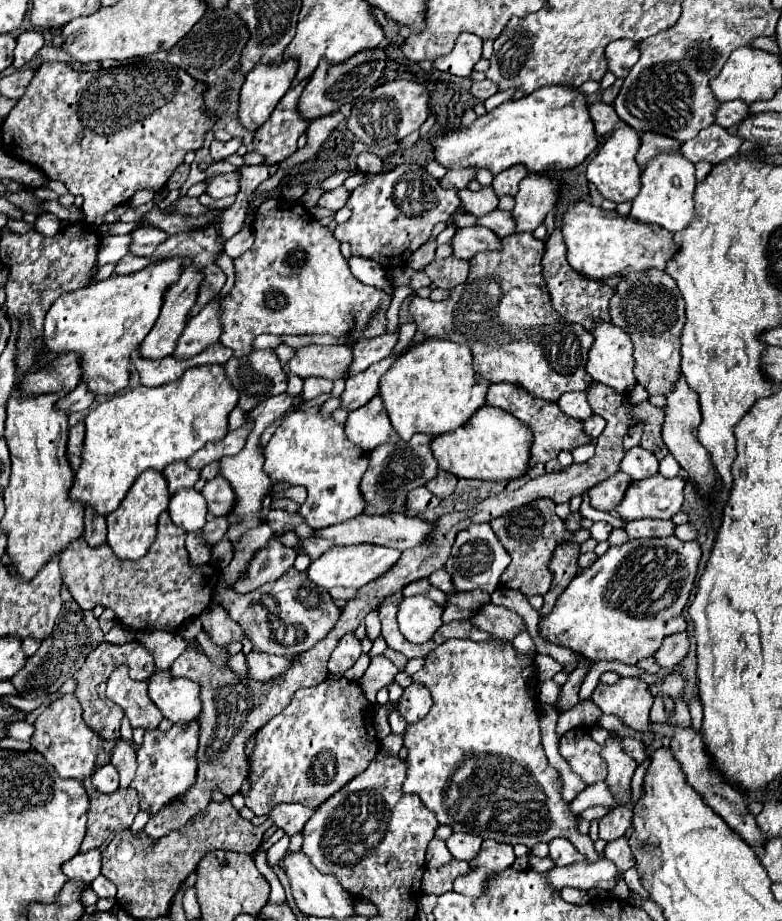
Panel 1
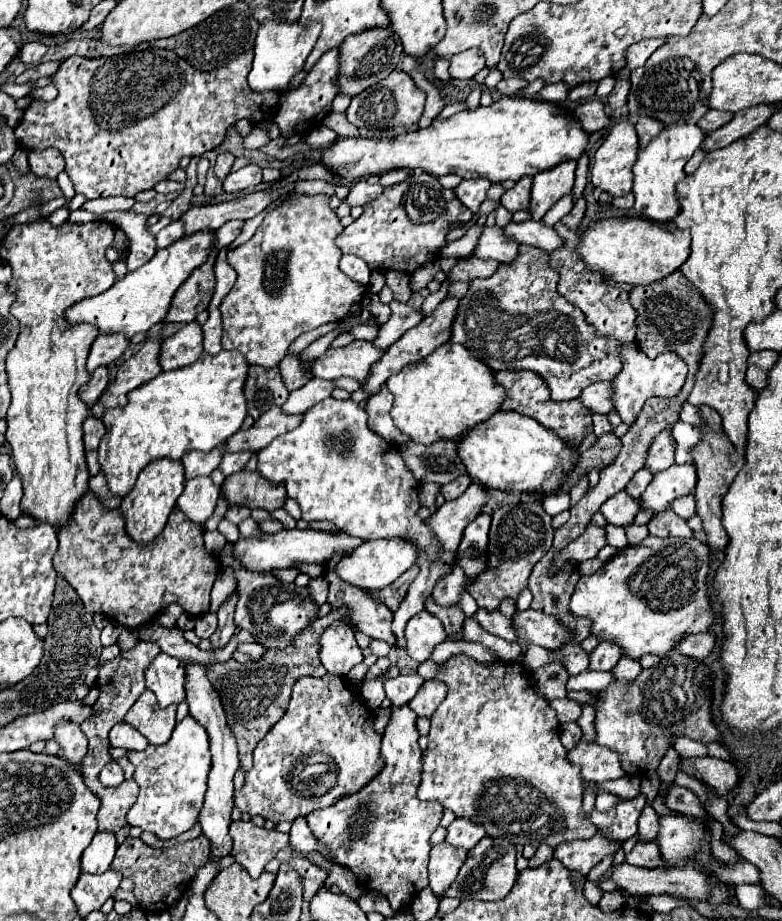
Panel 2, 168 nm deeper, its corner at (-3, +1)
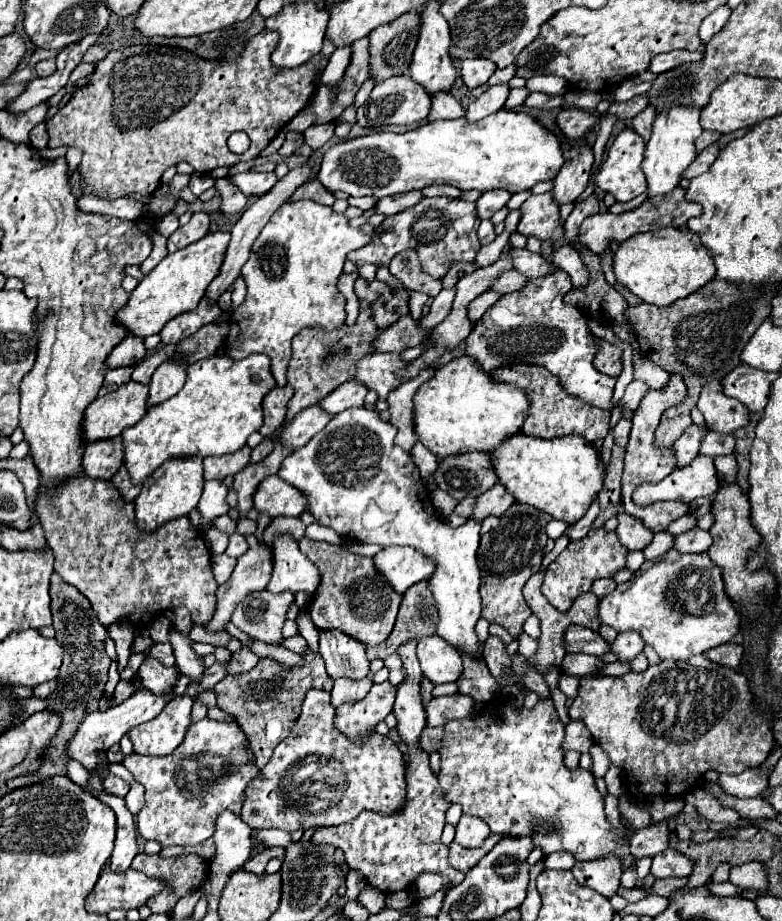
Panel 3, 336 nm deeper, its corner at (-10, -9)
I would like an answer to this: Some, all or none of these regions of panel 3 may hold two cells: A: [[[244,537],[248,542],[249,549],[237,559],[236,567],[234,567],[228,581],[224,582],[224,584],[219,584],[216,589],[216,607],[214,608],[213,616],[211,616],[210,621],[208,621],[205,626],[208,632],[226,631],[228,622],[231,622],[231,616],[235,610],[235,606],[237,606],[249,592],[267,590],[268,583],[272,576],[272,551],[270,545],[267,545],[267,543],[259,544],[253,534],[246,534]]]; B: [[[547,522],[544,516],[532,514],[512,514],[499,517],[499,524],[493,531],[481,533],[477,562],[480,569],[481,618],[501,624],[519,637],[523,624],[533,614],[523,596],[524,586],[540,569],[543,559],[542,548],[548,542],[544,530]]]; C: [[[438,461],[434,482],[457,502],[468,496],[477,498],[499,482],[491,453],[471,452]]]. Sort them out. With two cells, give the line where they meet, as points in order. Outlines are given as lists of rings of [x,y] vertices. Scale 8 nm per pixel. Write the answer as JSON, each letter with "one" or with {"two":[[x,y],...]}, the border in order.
{"A":"one","B":"one","C":"one"}

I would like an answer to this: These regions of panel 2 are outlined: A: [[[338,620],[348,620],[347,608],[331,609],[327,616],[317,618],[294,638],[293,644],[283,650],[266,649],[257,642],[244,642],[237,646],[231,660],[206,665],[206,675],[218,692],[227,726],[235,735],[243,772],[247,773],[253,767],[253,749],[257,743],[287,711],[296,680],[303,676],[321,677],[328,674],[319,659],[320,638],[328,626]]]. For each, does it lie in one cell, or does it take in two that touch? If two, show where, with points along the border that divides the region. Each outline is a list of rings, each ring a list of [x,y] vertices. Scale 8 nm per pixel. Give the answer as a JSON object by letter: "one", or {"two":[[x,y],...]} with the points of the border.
{"A":{"two":[[266,649],[265,653],[254,661],[240,663],[232,658]]}}

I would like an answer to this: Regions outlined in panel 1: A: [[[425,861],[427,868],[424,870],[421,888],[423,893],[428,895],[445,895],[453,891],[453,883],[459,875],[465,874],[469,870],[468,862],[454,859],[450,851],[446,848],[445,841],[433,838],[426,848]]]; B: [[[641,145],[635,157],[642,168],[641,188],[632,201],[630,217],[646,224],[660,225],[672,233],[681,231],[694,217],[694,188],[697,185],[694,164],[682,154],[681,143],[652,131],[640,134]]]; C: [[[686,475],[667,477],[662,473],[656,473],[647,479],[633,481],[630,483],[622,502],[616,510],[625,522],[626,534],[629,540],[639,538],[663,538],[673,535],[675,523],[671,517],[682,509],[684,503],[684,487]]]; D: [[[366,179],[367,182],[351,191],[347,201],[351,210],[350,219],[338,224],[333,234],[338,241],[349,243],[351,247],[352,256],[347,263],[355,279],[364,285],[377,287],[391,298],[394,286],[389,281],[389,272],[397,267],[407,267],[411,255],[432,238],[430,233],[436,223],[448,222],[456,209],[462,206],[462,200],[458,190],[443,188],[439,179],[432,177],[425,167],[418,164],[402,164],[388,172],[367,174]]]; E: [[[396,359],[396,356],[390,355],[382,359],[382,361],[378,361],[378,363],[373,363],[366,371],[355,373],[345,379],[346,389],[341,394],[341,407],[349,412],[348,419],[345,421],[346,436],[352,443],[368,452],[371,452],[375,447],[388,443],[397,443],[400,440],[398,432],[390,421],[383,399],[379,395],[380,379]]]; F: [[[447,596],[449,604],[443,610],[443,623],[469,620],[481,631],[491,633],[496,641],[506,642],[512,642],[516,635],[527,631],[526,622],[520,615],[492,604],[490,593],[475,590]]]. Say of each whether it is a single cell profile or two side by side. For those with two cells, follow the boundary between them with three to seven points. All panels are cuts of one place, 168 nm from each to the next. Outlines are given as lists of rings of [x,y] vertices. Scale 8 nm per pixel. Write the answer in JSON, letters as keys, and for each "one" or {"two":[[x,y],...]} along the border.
{"A":{"two":[[453,858],[441,866],[427,867]]},"B":{"two":[[680,148],[659,151],[642,168]]},"C":{"two":[[670,519],[648,517],[627,520],[625,522]]},"D":{"two":[[352,256],[370,258],[379,262],[389,271]]},"E":{"two":[[378,395],[375,394],[365,403],[349,412]]},"F":{"two":[[490,602],[479,610],[468,619]]}}

